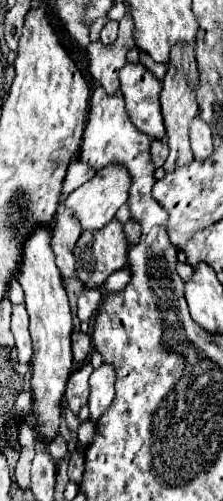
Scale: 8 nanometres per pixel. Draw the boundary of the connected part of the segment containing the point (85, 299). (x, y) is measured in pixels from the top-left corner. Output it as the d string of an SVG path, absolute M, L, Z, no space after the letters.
M85 288L85 290L81 292L79 302L77 302L77 306L79 306L77 316L79 316L81 322L89 322L89 320L95 316L95 312L99 310L101 298L103 298L103 294L101 294L99 288Z

